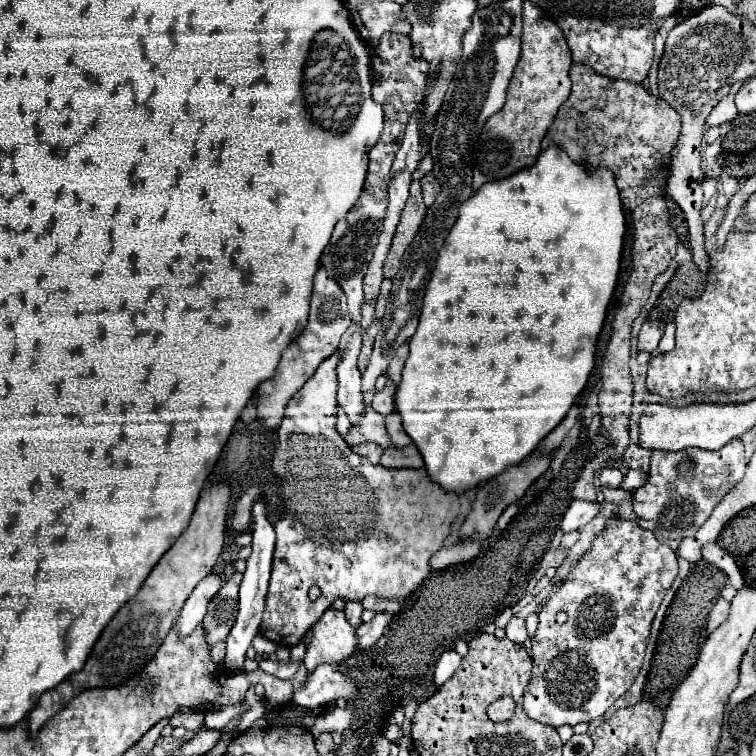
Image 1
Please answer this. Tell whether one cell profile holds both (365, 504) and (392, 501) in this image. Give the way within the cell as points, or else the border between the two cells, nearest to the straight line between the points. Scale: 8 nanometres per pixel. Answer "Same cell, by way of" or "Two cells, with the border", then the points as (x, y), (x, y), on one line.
Same cell, by way of (377, 507)

